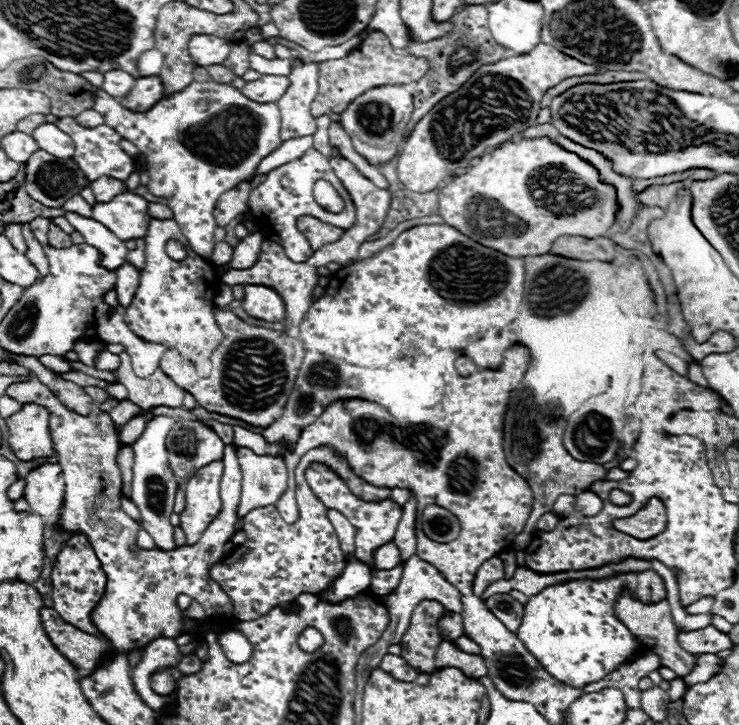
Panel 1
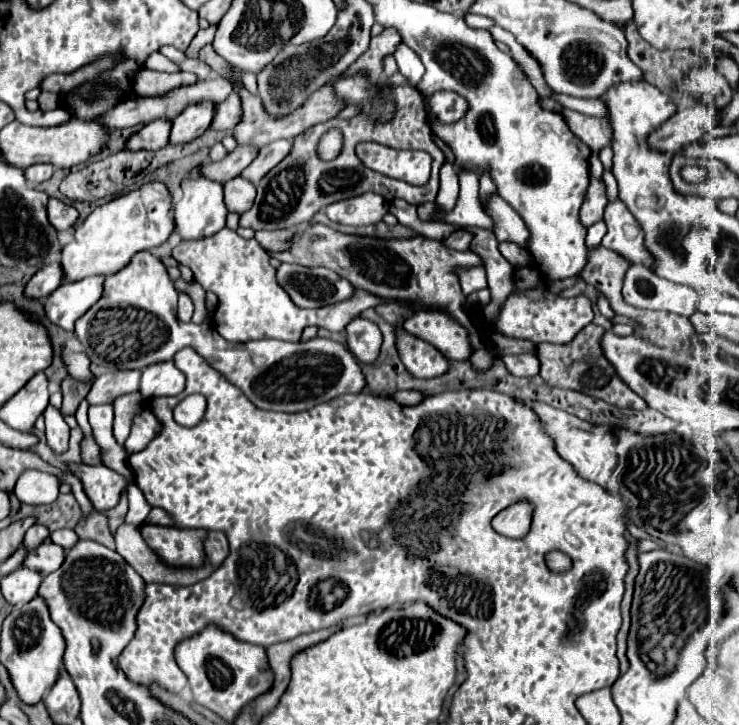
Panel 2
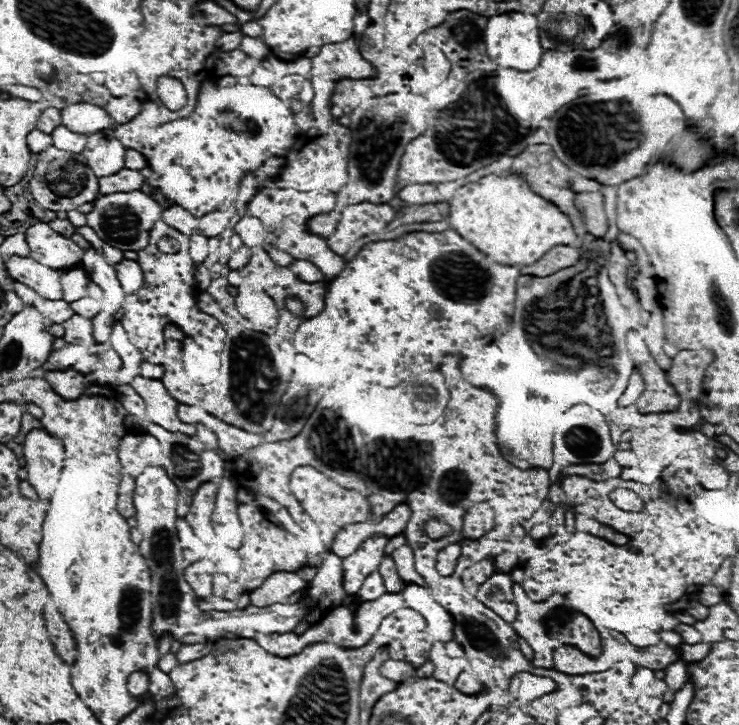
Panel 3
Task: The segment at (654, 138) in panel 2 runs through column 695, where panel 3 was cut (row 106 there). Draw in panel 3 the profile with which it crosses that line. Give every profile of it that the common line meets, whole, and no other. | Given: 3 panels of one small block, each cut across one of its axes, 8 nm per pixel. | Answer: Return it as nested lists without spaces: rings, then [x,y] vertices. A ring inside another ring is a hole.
[[[122,96],[122,98],[114,98],[106,104],[106,112],[110,116],[112,122],[116,124],[126,124],[130,122],[138,112],[142,110],[142,102],[134,96]]]

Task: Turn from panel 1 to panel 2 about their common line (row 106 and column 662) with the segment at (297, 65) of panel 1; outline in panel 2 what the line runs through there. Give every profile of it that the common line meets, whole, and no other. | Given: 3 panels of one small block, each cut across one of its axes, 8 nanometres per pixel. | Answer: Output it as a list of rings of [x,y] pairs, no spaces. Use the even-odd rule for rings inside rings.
[[[632,264],[624,276],[622,298],[636,308],[666,310],[690,318],[696,312],[698,294],[692,288],[662,280],[644,264]]]

